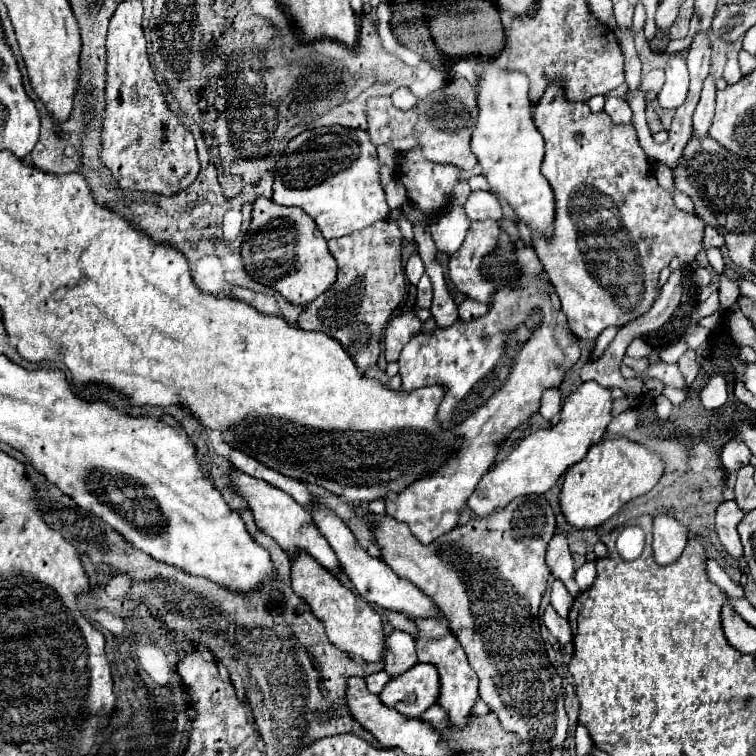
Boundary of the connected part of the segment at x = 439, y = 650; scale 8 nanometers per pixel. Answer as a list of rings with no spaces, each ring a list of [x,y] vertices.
[[[415,620],[419,628],[419,638],[417,638],[417,654],[419,662],[429,662],[437,666],[439,676],[441,676],[441,700],[439,704],[447,710],[451,724],[453,726],[465,726],[475,700],[479,698],[477,694],[477,674],[467,662],[467,656],[461,648],[461,644],[455,640],[451,632],[445,632],[441,624],[433,624],[431,620]]]

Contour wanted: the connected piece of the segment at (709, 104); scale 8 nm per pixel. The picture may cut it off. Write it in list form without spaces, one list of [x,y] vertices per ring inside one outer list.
[[[709,74],[709,78],[703,82],[703,92],[701,100],[697,104],[697,110],[693,114],[693,136],[697,140],[703,140],[709,132],[709,126],[713,122],[713,112],[715,112],[715,78]]]

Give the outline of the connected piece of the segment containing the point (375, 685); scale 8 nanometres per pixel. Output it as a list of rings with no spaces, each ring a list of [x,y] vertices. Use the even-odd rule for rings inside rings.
[[[381,670],[381,672],[377,672],[377,674],[373,674],[373,676],[367,678],[367,688],[369,688],[373,694],[381,694],[381,690],[387,686],[389,680],[391,680],[391,676],[389,676],[385,670]]]

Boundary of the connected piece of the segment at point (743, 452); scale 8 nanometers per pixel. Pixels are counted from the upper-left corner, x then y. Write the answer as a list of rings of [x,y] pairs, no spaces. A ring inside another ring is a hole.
[[[737,438],[729,440],[721,450],[721,462],[727,470],[739,470],[741,466],[749,464],[749,460],[751,460],[751,452],[747,444]]]

